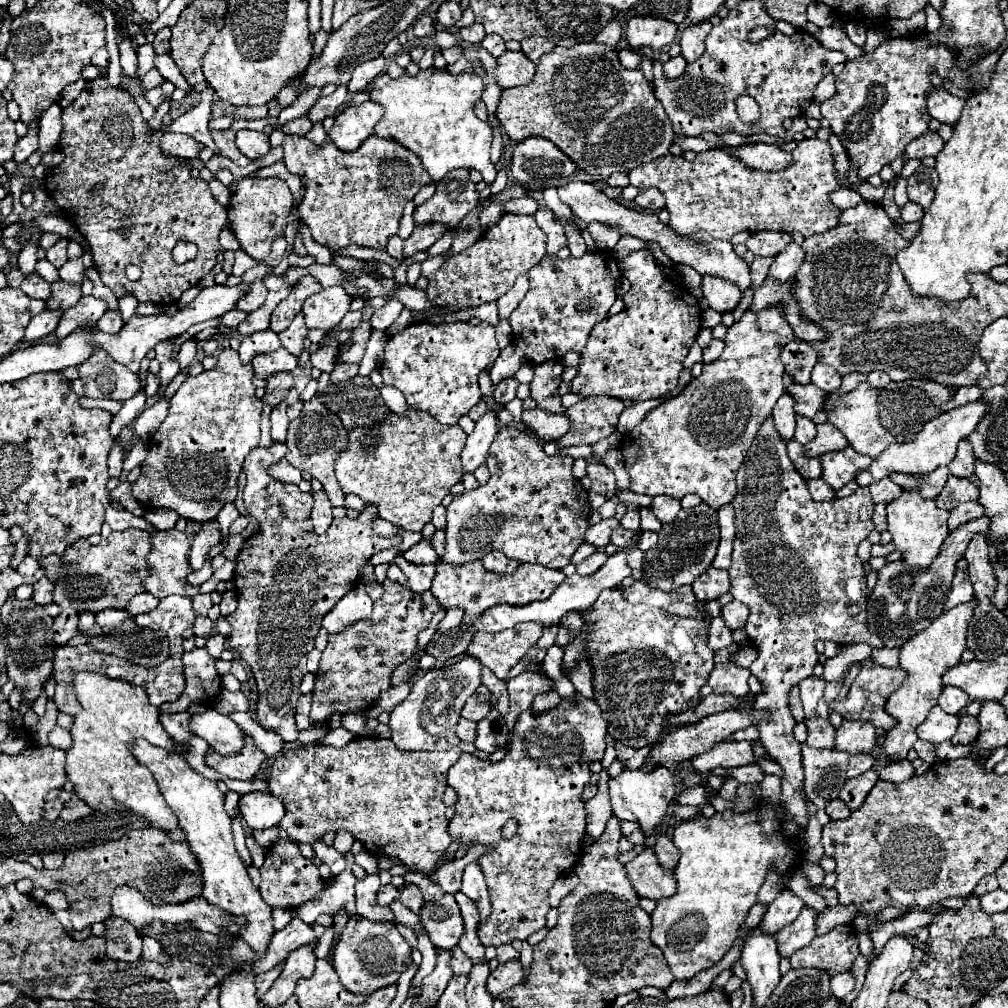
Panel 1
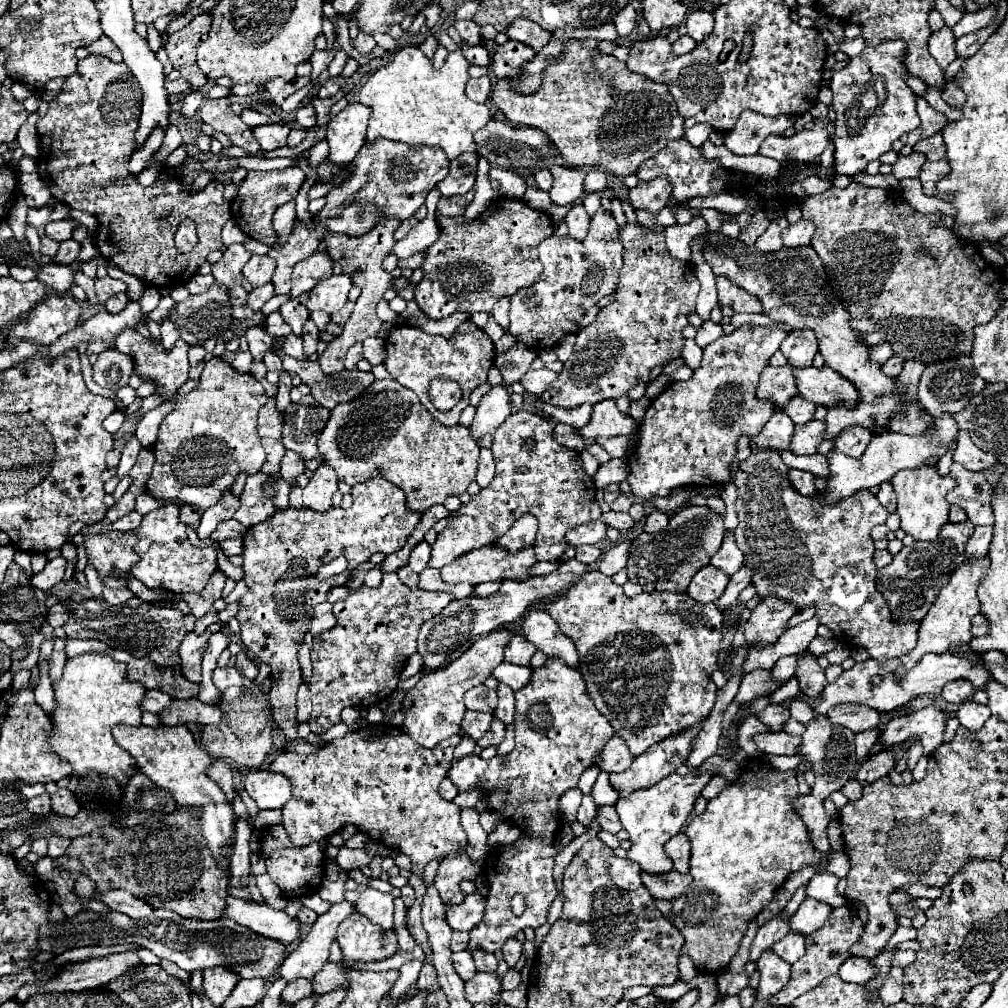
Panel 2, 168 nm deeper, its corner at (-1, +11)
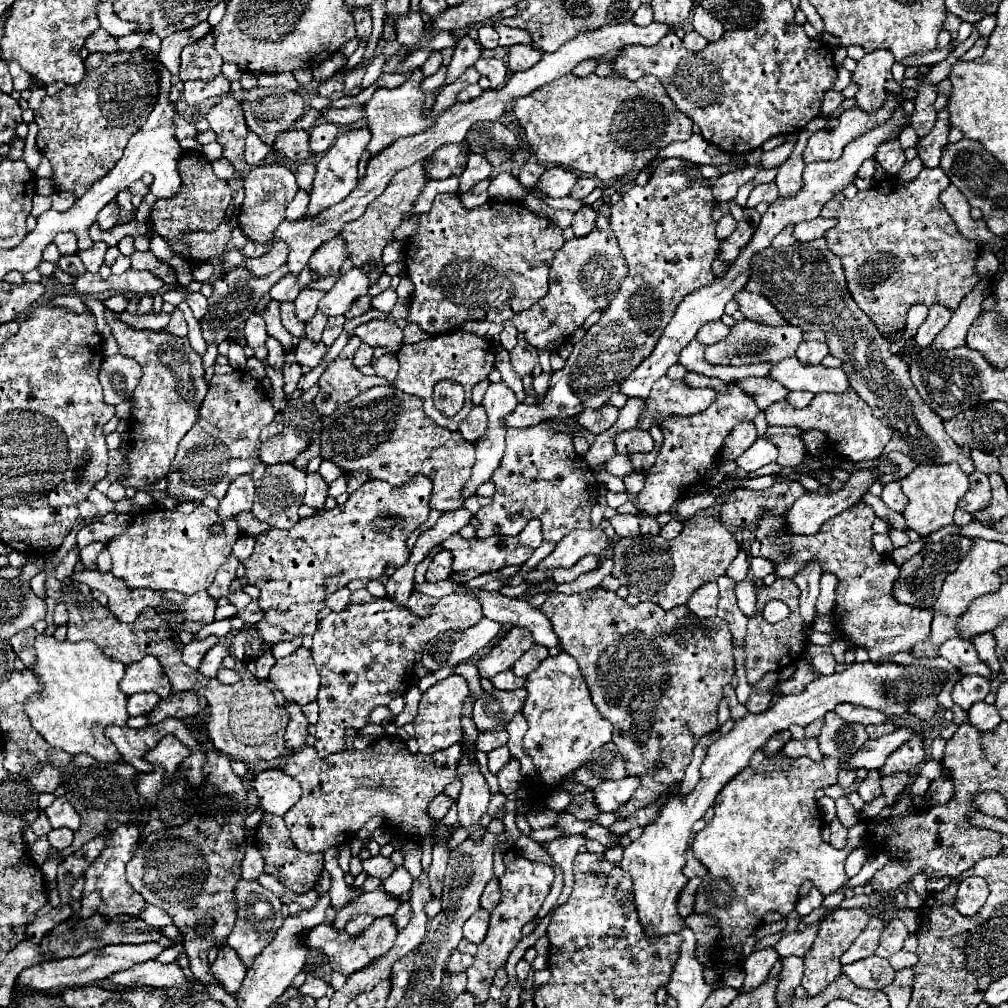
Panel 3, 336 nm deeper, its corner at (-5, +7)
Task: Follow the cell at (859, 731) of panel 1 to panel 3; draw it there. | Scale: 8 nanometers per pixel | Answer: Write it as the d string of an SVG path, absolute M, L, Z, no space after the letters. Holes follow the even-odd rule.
M841 704L841 706L835 708L835 712L847 722L859 722L859 724L865 724L865 726L881 724L881 722L887 720L885 712L873 712L865 706L855 706L855 704Z

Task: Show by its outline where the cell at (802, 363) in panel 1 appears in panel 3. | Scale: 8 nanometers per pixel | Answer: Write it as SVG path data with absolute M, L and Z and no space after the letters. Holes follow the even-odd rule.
M803 342L795 356L805 364L819 364L827 354L829 348L825 342Z

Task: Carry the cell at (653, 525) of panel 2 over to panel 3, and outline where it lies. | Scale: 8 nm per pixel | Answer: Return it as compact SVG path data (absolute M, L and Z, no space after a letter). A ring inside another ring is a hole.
M671 520L669 524L665 524L661 528L661 536L663 538L677 538L681 530L683 530L683 522L681 520Z

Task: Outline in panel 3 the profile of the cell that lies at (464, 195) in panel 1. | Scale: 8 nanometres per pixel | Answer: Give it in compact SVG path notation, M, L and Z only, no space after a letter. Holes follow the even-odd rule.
M471 154L465 172L459 176L459 180L461 180L459 192L467 192L467 190L471 190L477 182L489 178L491 174L493 174L493 166L489 164L489 160L485 160L485 156Z

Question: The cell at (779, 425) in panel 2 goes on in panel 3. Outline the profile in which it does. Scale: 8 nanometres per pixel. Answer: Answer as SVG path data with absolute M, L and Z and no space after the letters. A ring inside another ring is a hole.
M759 438L747 452L743 452L737 458L737 466L743 472L753 472L765 464L771 464L777 460L777 446L773 442L769 442L767 438Z

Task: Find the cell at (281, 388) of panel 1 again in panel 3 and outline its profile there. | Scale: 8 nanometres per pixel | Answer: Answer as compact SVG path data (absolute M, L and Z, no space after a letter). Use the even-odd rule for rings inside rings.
M269 336L269 338L267 338L267 350L269 350L269 356L267 356L269 364L271 364L275 370L281 370L281 368L283 368L283 358L285 358L285 348L281 346L281 342Z

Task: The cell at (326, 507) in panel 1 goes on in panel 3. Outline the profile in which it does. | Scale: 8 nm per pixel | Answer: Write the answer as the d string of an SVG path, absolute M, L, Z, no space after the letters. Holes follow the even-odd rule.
M319 472L307 474L307 492L303 496L303 504L321 510L325 506L325 498L327 498L327 484L321 478L321 474Z

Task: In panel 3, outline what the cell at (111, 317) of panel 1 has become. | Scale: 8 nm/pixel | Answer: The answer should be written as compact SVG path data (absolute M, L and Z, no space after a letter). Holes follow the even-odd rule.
M113 294L113 296L109 296L109 298L105 298L103 300L103 304L105 304L105 308L109 308L111 312L125 312L125 308L127 308L127 298L123 296L123 294Z

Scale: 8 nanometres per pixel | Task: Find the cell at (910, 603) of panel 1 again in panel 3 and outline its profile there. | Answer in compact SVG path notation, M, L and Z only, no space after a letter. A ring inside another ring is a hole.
M951 534L939 542L927 544L923 550L919 550L911 560L907 560L901 566L901 576L893 586L893 596L901 604L909 604L915 608L931 608L941 592L941 584L945 576L957 568L957 564L961 562L961 556L965 556L969 550L971 550L971 540L959 534Z

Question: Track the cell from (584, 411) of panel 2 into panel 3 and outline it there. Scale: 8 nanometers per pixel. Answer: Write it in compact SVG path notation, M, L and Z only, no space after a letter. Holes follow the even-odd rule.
M605 404L601 408L585 408L585 410L581 410L577 414L577 422L585 430L589 430L593 434L601 434L601 432L609 430L615 424L617 416L619 416L619 408Z

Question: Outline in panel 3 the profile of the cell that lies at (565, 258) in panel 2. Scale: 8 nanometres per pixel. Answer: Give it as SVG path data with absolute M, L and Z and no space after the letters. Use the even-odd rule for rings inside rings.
M603 204L597 212L595 228L583 236L573 238L563 244L563 248L555 254L551 272L549 272L549 292L531 308L519 312L513 318L517 332L525 336L529 344L539 350L557 350L583 322L595 312L603 310L619 290L621 280L627 276L627 264L617 246L617 238L609 226L611 206Z

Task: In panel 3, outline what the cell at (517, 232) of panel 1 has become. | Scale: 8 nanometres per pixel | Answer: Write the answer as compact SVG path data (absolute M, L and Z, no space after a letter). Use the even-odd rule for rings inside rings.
M437 194L433 200L433 206L429 212L419 216L419 228L413 236L407 238L405 242L405 266L407 266L407 276L415 286L415 292L411 296L409 302L409 316L407 322L415 322L423 332L437 336L437 334L447 334L453 330L459 330L467 320L487 320L487 322L505 322L511 320L517 312L527 310L529 306L533 306L537 300L541 300L547 294L547 278L549 278L549 266L553 260L553 254L563 246L563 230L553 224L549 218L541 218L535 216L533 212L529 212L523 204L515 204L515 202L496 202L489 200L485 204L475 208L465 208L459 200L459 194Z

